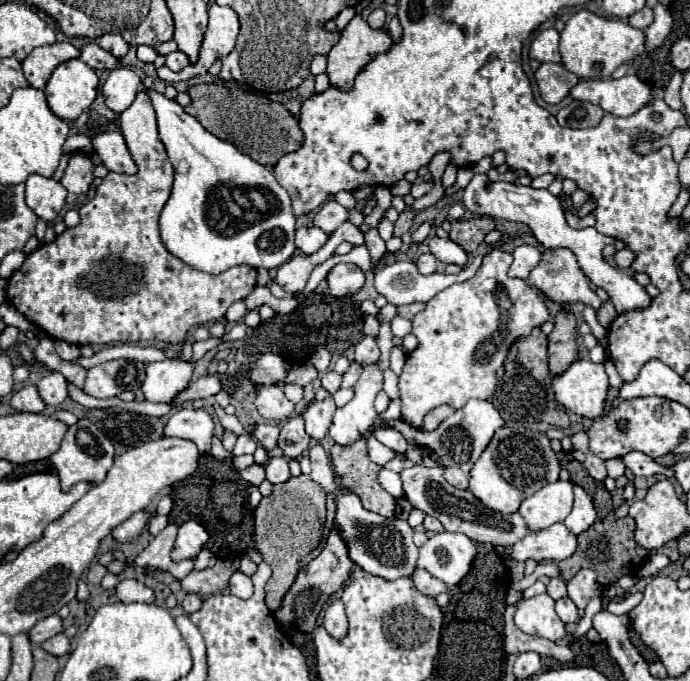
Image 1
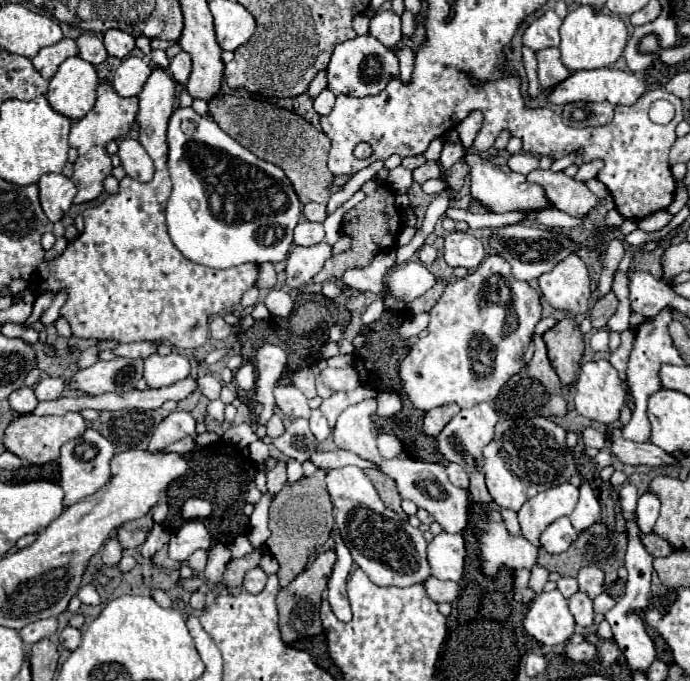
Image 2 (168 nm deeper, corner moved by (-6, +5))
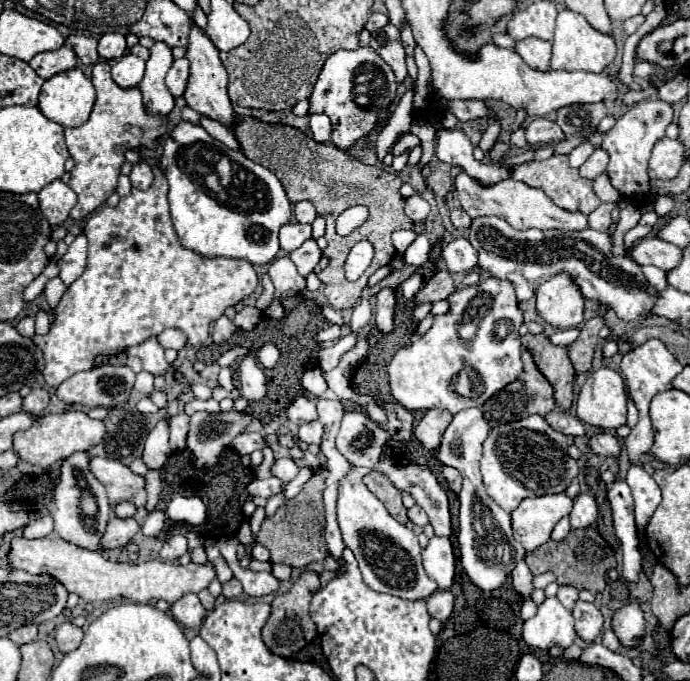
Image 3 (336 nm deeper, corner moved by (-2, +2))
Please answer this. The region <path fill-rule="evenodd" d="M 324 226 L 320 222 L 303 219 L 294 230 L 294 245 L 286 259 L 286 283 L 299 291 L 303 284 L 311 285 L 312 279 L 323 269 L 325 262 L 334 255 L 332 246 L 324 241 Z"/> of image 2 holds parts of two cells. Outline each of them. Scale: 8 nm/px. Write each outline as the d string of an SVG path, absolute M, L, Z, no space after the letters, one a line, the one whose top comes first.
M303 219L298 222L294 230L294 245L297 246L315 246L324 242L325 231L324 226L320 222L310 222Z
M320 242L315 246L297 246L293 245L290 254L286 259L286 283L291 289L299 291L299 286L303 284L311 285L312 279L323 269L325 262L334 255L332 246L327 242Z

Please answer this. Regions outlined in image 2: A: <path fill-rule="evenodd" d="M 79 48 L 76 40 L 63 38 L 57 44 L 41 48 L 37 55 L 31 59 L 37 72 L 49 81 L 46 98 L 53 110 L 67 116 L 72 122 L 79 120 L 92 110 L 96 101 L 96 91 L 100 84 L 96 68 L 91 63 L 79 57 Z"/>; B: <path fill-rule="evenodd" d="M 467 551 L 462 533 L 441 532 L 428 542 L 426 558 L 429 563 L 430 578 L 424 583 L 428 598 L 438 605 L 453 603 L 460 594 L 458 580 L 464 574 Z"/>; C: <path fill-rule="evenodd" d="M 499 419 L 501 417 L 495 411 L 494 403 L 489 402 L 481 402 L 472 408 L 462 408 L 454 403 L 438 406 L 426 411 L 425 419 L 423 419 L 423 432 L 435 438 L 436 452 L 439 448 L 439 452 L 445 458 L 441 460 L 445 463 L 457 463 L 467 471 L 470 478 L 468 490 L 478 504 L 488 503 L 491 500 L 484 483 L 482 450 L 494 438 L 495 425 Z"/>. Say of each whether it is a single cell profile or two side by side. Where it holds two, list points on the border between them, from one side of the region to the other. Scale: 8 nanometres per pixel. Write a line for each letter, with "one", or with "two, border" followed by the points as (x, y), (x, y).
A: two, border (78, 55), (68, 57), (56, 69), (49, 81)
B: two, border (432, 575), (439, 579), (449, 579), (457, 582)
C: two, border (462, 409), (447, 423), (434, 437)

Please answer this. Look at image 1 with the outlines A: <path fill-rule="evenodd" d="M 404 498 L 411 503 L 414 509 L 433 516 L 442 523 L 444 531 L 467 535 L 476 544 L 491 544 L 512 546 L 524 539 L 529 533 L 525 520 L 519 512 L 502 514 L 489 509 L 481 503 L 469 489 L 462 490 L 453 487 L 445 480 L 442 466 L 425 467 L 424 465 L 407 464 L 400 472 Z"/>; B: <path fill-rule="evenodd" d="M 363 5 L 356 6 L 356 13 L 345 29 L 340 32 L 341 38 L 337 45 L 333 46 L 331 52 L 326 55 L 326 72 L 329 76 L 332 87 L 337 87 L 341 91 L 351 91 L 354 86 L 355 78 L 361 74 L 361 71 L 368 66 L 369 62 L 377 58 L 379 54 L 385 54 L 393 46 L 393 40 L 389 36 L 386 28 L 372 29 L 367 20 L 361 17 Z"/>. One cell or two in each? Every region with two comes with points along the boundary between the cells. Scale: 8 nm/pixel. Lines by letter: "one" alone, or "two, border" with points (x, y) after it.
A: one
B: one

